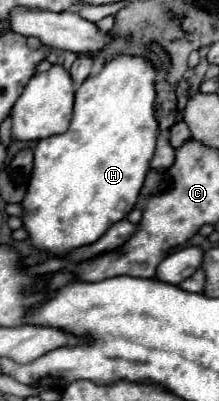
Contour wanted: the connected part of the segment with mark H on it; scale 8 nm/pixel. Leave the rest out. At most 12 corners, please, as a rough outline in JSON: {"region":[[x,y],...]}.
{"region":[[117,54],[39,140],[23,224],[67,252],[127,218],[155,152],[155,64]]}

